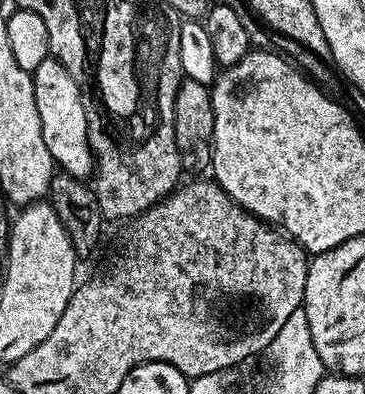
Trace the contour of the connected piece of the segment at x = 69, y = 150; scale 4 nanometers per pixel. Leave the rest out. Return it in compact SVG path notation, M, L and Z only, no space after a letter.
M51 55L38 63L31 75L34 103L42 123L42 139L46 139L46 151L50 151L55 168L70 177L91 178L94 173L94 154L88 146L86 111L82 107L78 83L74 83L70 71L66 71L66 67L62 67L62 63Z

